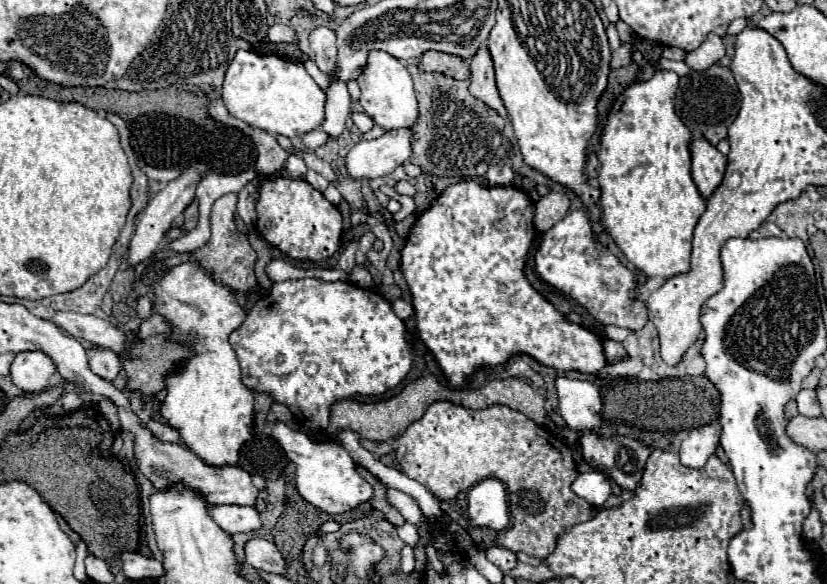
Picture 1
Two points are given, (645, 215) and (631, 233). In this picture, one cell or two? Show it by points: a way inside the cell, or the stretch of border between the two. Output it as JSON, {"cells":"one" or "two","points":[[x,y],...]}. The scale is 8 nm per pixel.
{"cells":"one","points":[[633,222]]}

